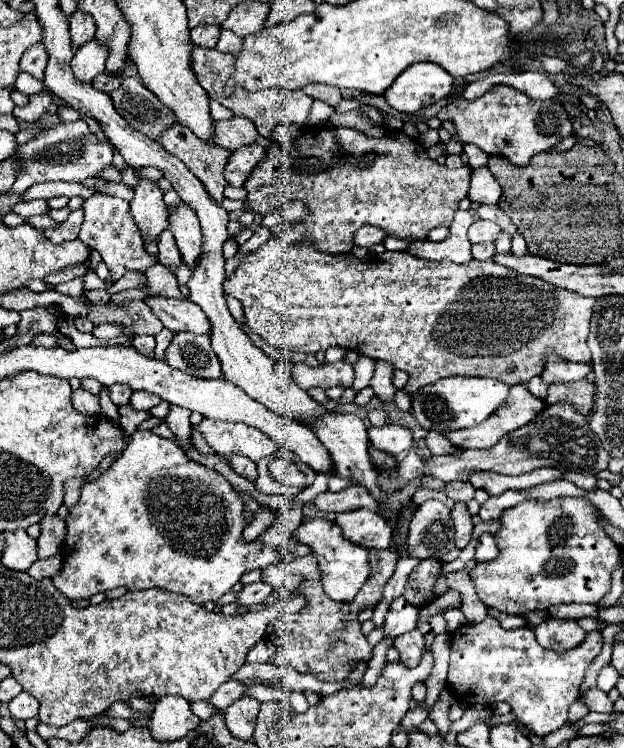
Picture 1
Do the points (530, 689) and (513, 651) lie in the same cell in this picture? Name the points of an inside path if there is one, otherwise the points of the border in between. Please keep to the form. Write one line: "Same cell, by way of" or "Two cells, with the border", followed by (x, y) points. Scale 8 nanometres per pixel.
Same cell, by way of (516, 672)

